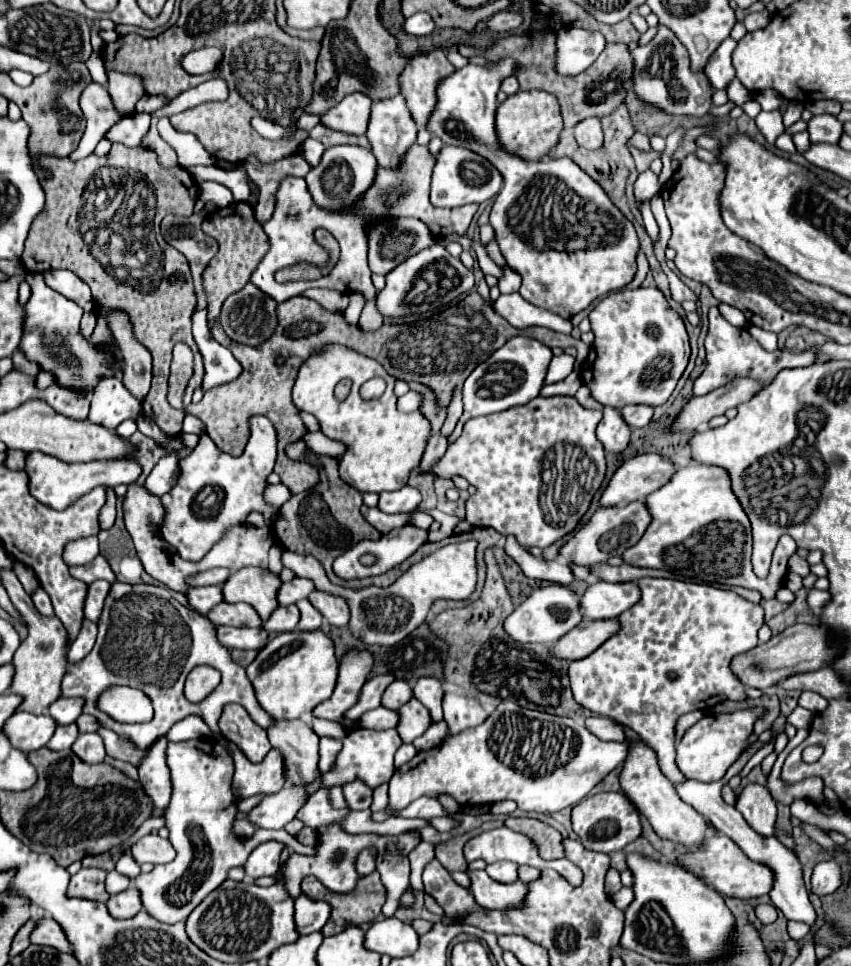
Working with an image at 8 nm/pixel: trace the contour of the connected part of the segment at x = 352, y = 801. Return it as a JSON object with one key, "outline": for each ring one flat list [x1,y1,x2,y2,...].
{"outline":[[362,780,344,784,342,792,348,802,348,808,352,808,352,810,366,810,372,804,372,788,368,788]]}

